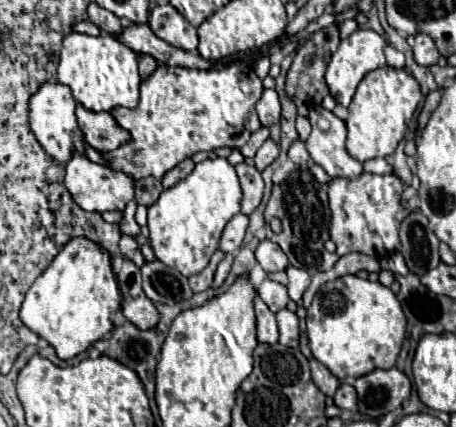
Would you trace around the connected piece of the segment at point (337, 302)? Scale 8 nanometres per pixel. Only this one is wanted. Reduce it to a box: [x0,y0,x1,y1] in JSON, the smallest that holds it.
[308,276,406,380]

